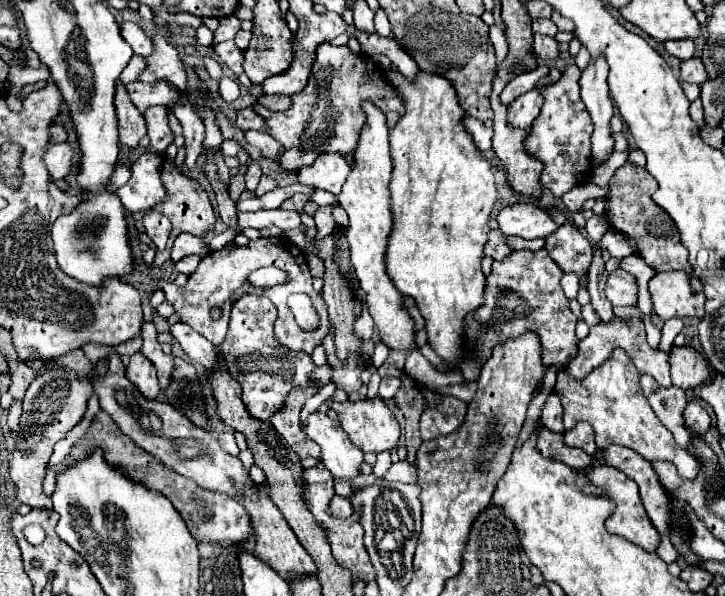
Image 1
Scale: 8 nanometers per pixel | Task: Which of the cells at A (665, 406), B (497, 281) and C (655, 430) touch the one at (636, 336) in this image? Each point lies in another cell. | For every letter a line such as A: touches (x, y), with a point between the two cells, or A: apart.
A: touches (656, 381)
B: touches (577, 353)
C: touches (603, 362)

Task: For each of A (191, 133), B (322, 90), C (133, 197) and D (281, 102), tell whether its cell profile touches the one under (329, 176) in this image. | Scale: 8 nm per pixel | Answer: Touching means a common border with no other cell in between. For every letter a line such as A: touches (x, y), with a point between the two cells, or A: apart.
A: apart
B: touches (317, 156)
C: apart
D: apart

